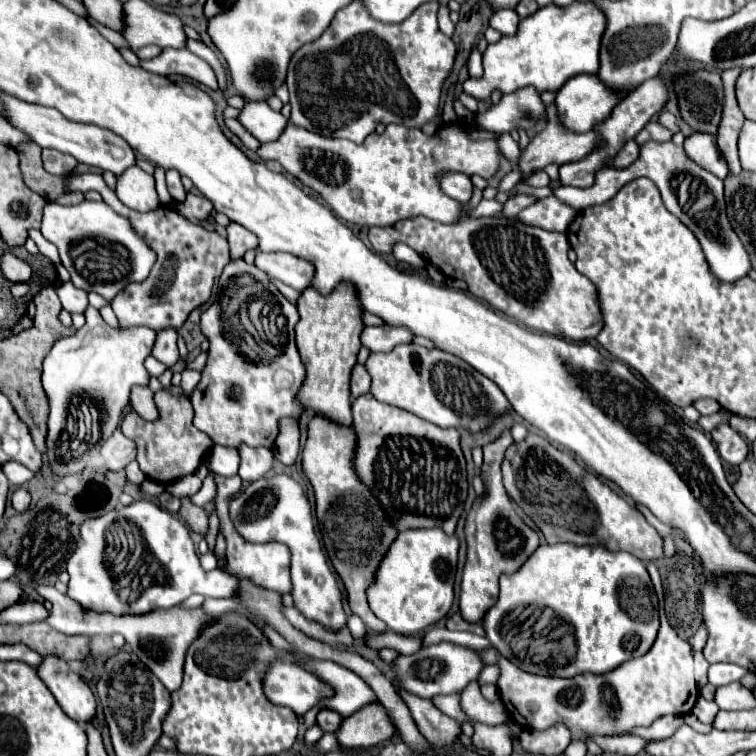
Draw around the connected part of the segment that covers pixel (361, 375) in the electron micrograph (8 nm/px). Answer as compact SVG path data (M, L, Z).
M356 364L352 370L352 378L350 378L350 394L352 398L358 398L366 394L368 390L370 390L370 376L362 364Z

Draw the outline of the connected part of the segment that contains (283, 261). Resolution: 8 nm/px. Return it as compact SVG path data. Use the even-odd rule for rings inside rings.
M258 252L256 266L272 278L282 280L284 284L296 288L298 292L306 290L312 282L312 264L284 252Z

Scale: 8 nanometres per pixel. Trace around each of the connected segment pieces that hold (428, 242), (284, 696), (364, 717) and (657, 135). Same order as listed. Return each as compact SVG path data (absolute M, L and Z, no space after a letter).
M468 202L462 208L462 218L456 224L440 224L430 218L408 218L400 220L392 226L374 226L368 230L368 240L378 254L390 254L396 242L404 242L414 248L426 262L438 266L446 276L460 278L468 284L472 296L488 302L494 310L522 322L530 330L554 334L560 338L568 338L574 342L596 338L602 328L602 314L596 300L596 288L592 282L578 274L574 264L568 260L570 242L566 234L548 232L536 226L526 226L518 218L470 218L466 212L474 208L474 202Z
M276 660L264 672L264 694L270 702L292 708L298 716L306 714L320 698L332 696L332 688L310 672L292 666L288 662Z
M372 702L372 706L364 706L364 710L344 718L336 736L344 748L364 750L390 740L394 732L396 728L392 726L384 706L380 706L380 702Z
M652 118L640 132L638 132L638 136L634 138L638 144L642 144L642 142L648 142L648 140L670 140L672 138L672 132L666 128L666 126L662 126L656 118Z

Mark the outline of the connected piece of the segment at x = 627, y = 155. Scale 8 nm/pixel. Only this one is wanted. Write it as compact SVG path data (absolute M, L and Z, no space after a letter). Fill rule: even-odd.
M628 140L622 148L620 148L620 154L616 154L612 158L612 166L614 168L626 168L630 166L636 158L638 158L638 152L640 152L640 146L634 142L634 140Z

